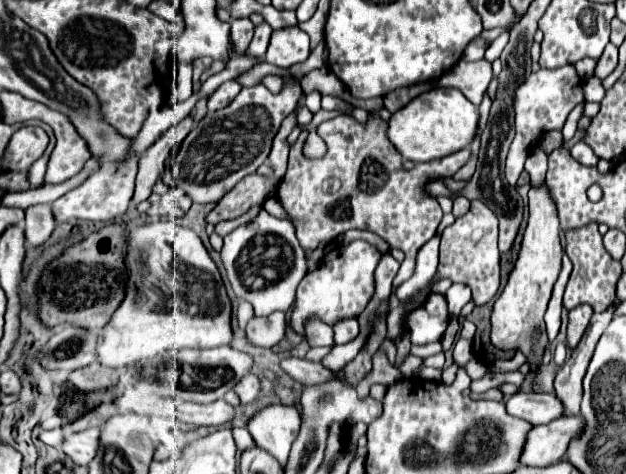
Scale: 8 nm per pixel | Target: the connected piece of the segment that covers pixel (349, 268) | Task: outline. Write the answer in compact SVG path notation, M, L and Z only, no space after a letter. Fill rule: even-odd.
M364 240L340 244L334 250L330 250L320 260L320 264L312 272L308 272L304 276L304 280L300 282L300 286L296 290L296 304L290 314L288 326L296 334L304 336L304 326L312 316L320 318L328 326L334 326L336 322L346 320L346 318L358 318L374 296L374 270L378 266L380 258L382 258L382 254L378 252L378 248L374 248L372 244L368 244Z

